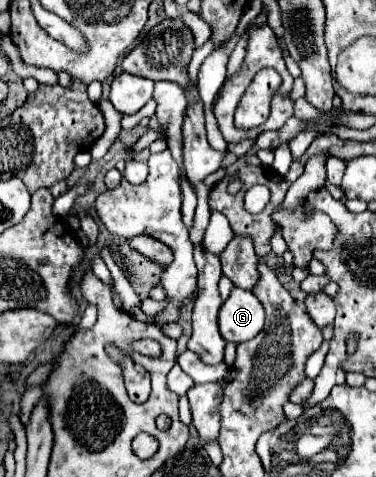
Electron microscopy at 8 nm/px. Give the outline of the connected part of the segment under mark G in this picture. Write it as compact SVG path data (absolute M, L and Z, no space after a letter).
M235 287L219 311L219 331L225 341L243 343L263 331L265 313L259 299Z

